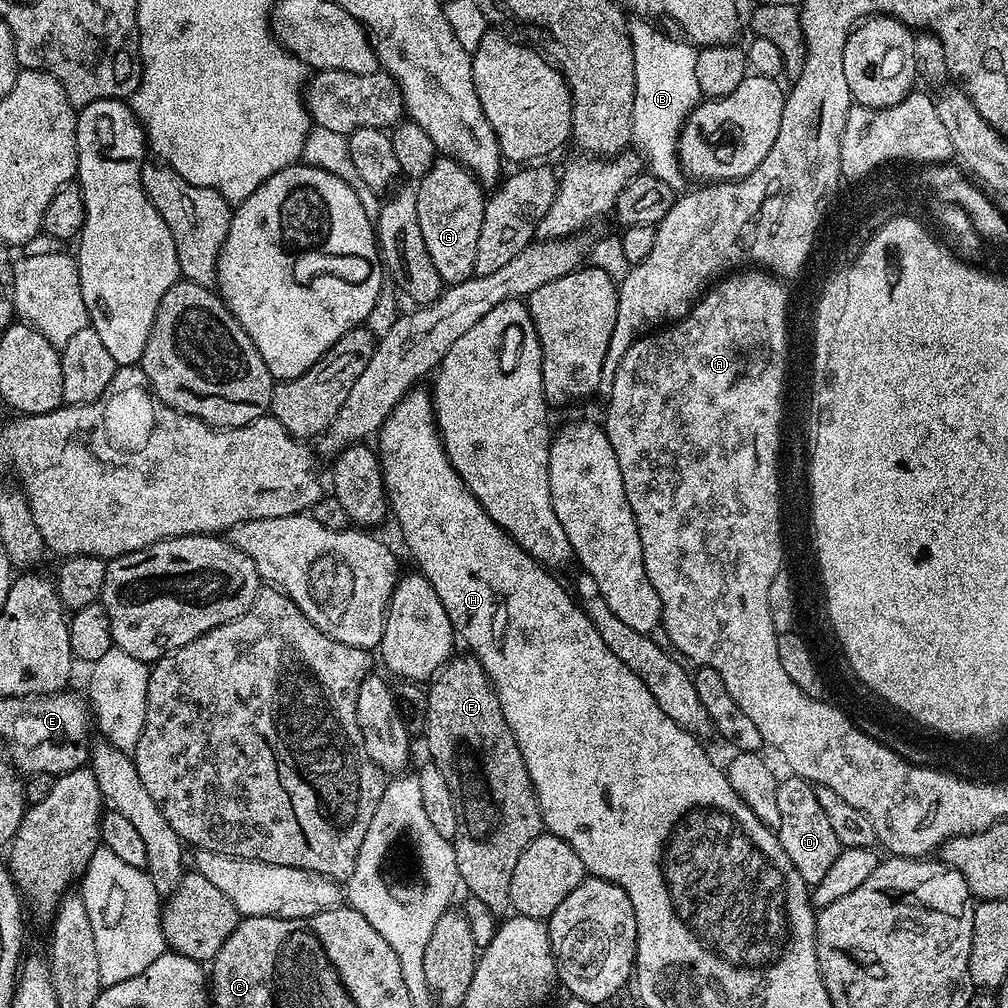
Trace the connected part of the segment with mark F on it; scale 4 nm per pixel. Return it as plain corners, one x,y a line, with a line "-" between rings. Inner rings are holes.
453,655
427,685
428,713
422,739
428,743
427,759
442,770
442,778
446,778
458,810
458,830
451,846
456,852
460,884
468,887
467,891
478,898
478,902
486,902
492,912
504,914
510,908
508,899
514,865
522,858
522,850
542,834
544,823
522,750
518,750
518,742
514,742
514,734
510,734
510,726
506,726
494,686
475,656
463,655

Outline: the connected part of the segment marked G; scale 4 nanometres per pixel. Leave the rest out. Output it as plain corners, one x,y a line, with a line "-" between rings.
437,158
433,162
433,165
430,166
429,172
415,185
415,190
416,201
418,202
418,226
422,229
422,239
426,242
426,250
430,254
430,259
434,261
434,270
438,270
438,274
443,278
445,285
466,282
474,275
474,257
478,251
478,233
482,231
482,214
484,213
484,205
486,203
485,189
482,187
480,181
477,180
467,168
462,167
458,161
447,158

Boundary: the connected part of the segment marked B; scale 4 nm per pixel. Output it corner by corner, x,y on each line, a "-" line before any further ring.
640,18
630,28
636,75
632,144
635,151
642,157
647,171
655,179
666,182
667,186
675,190
680,190
686,183
678,151
680,131
685,118
702,100
696,73
697,49
683,39
671,40
670,37
663,36
652,24
655,23

